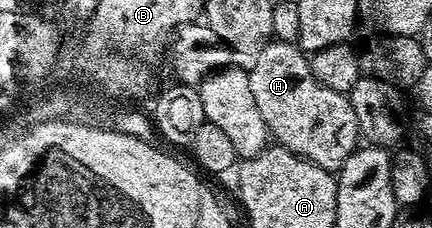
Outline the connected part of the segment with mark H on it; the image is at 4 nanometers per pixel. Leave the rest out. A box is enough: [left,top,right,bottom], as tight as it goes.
[248,40,362,173]

